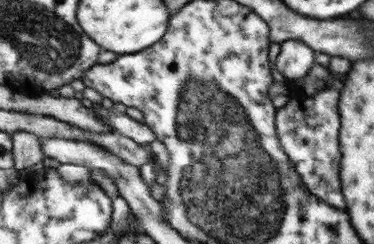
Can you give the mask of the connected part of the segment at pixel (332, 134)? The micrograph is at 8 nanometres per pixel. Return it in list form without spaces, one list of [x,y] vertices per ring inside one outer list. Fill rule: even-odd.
[[[336,79],[331,87],[323,88],[311,96],[311,101],[303,99],[303,109],[301,109],[303,115],[289,115],[290,102],[288,101],[285,106],[279,108],[276,121],[280,144],[296,165],[296,171],[300,173],[308,190],[330,207],[345,211],[347,201],[342,193],[340,180],[341,150],[338,138],[340,119],[338,105],[341,87],[343,83]]]

